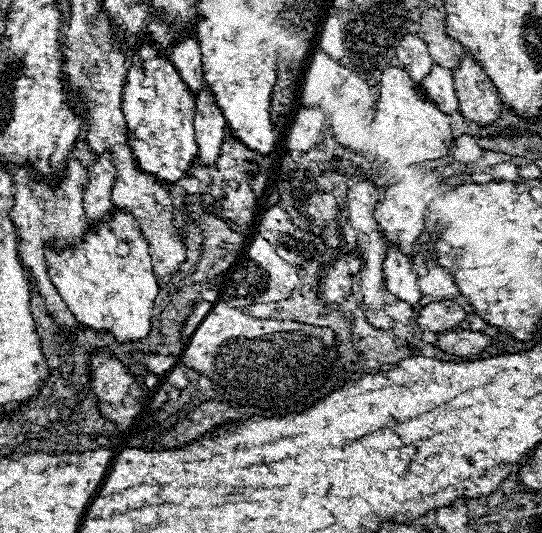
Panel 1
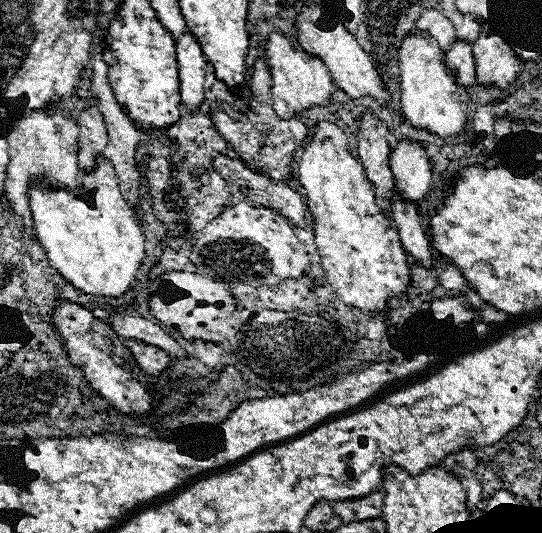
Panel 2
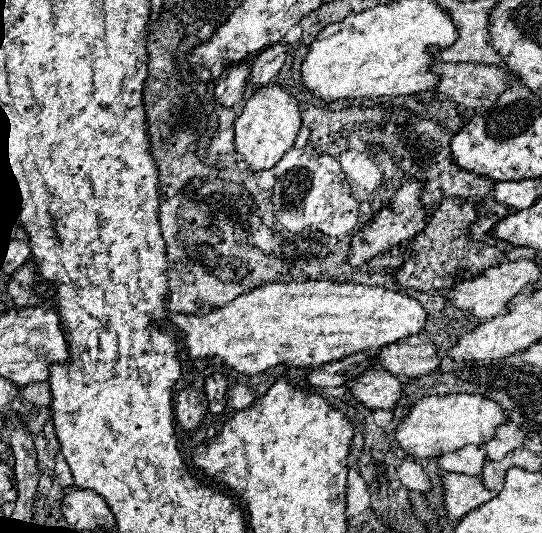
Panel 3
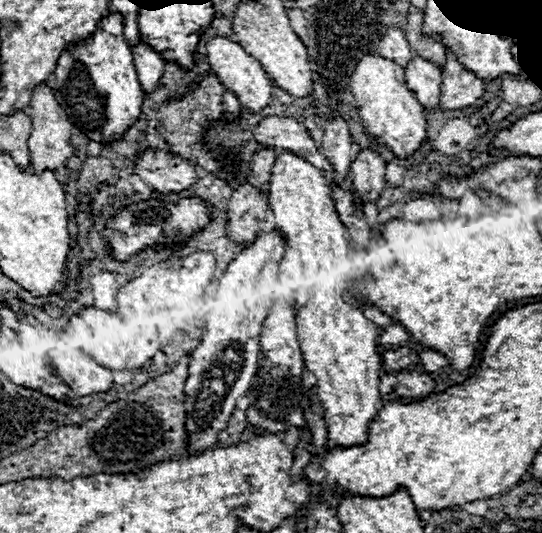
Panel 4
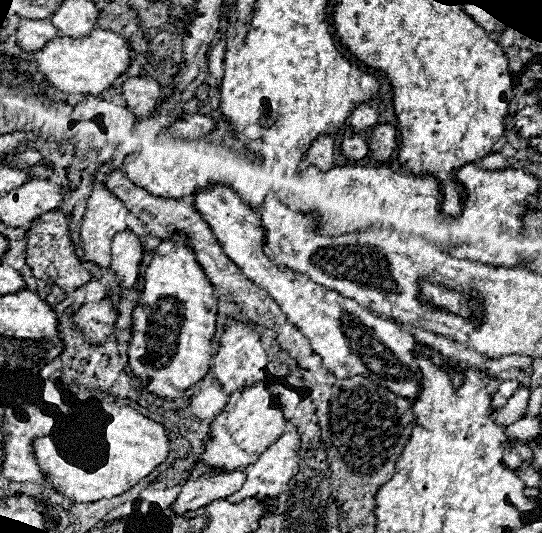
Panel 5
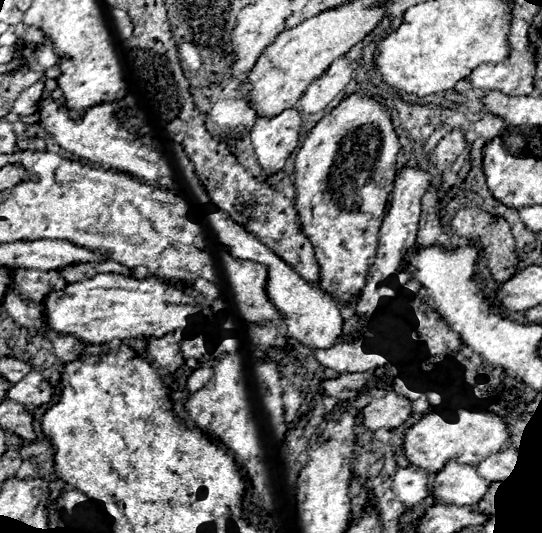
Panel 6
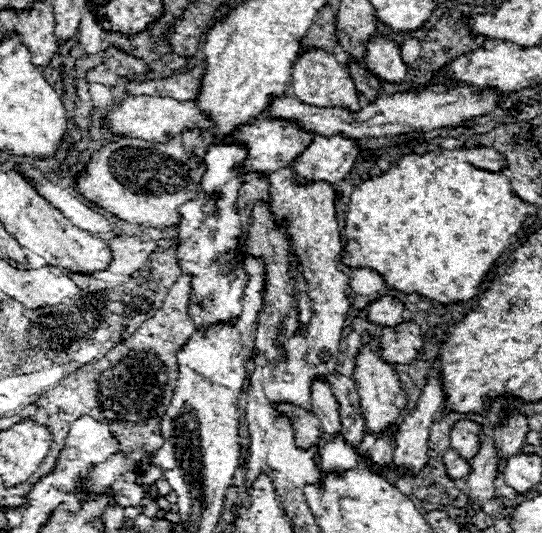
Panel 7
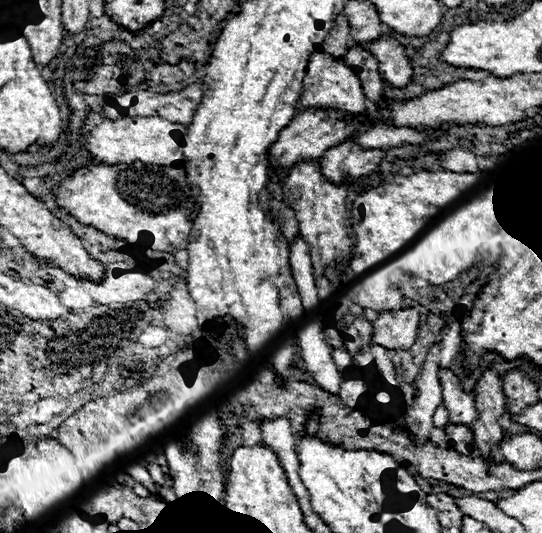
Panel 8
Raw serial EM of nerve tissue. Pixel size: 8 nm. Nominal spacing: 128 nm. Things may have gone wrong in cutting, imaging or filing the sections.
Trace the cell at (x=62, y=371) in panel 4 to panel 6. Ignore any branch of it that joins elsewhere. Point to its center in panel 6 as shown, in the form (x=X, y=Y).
(x=259, y=23)

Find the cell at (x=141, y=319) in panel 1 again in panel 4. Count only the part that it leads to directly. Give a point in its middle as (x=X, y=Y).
(x=23, y=217)

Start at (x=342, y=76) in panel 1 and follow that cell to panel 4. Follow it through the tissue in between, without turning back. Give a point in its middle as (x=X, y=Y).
(x=263, y=30)

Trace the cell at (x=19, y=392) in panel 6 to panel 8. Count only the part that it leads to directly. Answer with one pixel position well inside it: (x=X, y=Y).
(x=462, y=409)

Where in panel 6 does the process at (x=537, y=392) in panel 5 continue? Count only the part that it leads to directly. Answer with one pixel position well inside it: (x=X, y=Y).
(x=26, y=105)

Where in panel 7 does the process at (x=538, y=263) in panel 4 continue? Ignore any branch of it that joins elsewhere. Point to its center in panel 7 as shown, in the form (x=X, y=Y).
(x=432, y=226)

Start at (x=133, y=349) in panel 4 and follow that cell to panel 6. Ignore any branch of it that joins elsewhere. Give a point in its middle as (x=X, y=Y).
(x=298, y=56)

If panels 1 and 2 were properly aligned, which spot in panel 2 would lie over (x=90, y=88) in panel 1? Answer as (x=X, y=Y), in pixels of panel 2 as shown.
(x=80, y=67)

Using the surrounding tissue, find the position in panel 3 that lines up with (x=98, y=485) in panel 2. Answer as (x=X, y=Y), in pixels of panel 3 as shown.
(x=102, y=22)

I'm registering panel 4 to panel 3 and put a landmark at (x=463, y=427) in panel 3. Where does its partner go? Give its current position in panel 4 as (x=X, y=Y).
(x=392, y=111)

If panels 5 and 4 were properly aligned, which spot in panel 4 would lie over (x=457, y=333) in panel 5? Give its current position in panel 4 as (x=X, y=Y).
(x=243, y=496)

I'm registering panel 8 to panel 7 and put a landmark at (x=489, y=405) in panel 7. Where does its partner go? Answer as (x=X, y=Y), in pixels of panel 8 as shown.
(x=493, y=393)

